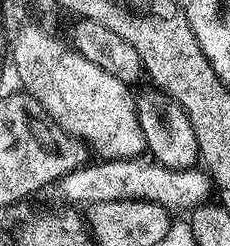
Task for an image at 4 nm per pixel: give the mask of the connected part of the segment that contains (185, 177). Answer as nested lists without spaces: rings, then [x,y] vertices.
[[[127,158],[124,160],[102,160],[77,168],[69,172],[60,181],[60,189],[74,206],[89,206],[96,202],[120,202],[121,200],[143,200],[156,202],[164,206],[167,212],[177,214],[189,213],[211,199],[210,188],[206,185],[208,176],[205,171],[198,172],[193,168],[166,168],[163,164],[142,160],[143,158]]]

